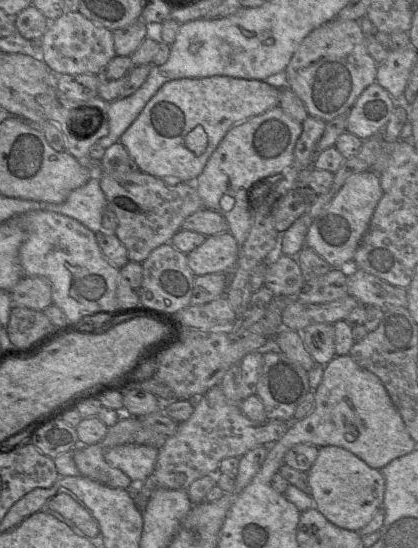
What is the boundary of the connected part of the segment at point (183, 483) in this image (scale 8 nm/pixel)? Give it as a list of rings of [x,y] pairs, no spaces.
[[[219,385],[214,386],[194,401],[191,417],[179,423],[176,433],[167,438],[158,451],[152,474],[142,483],[132,483],[128,489],[133,493],[152,493],[156,488],[187,490],[191,483],[209,474],[216,474],[221,460],[240,458],[251,449],[270,446],[287,431],[291,421],[270,420],[257,423],[247,418],[240,406],[230,402]]]

